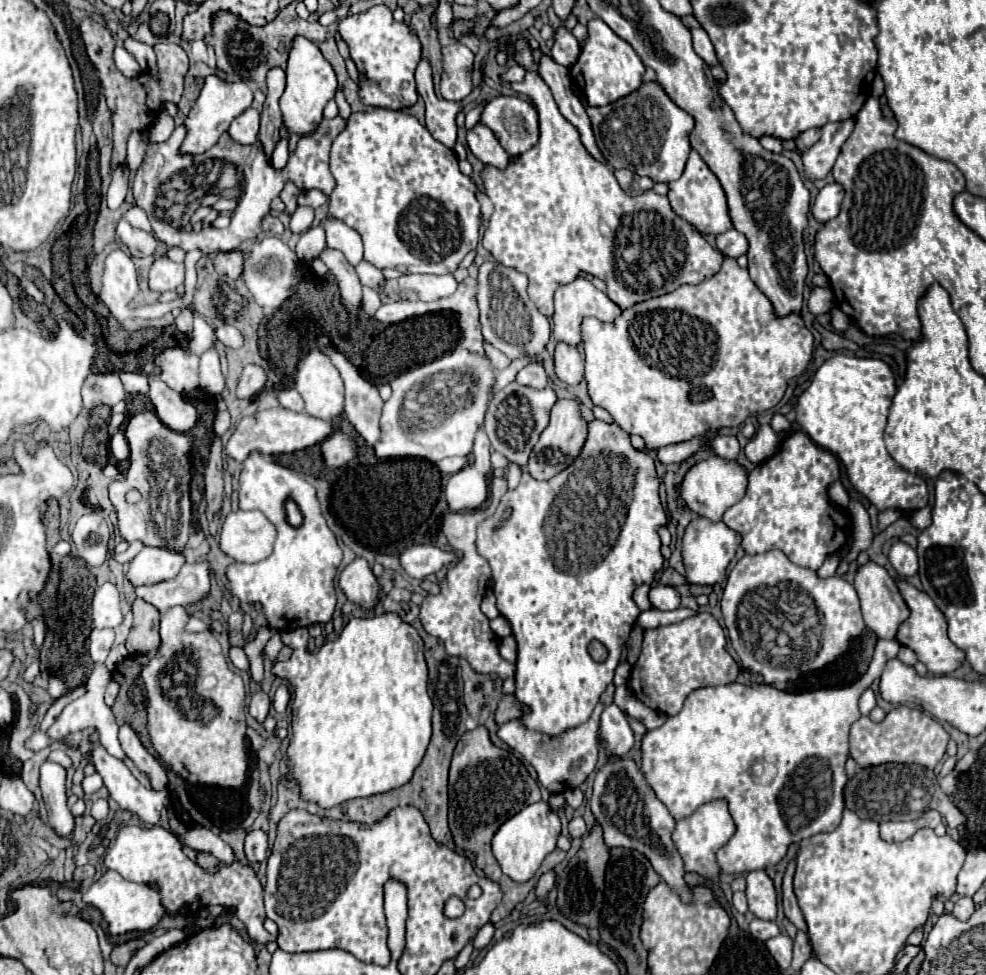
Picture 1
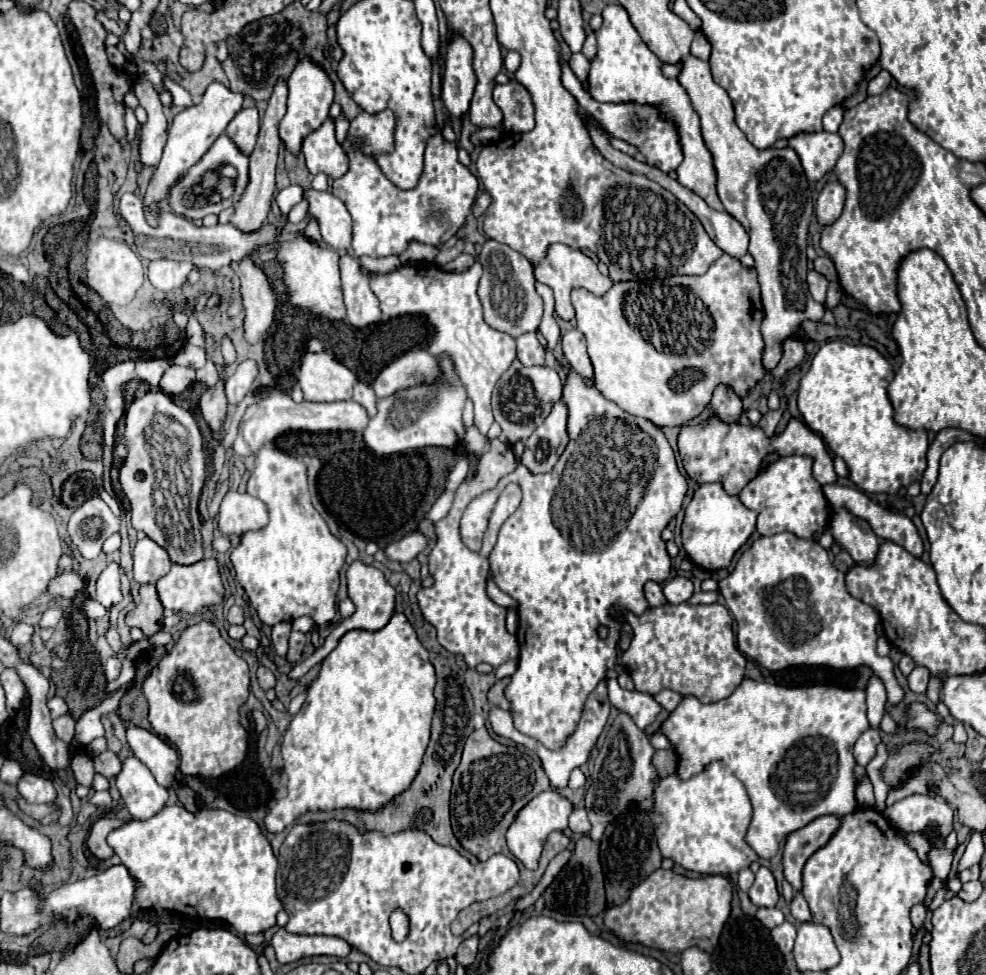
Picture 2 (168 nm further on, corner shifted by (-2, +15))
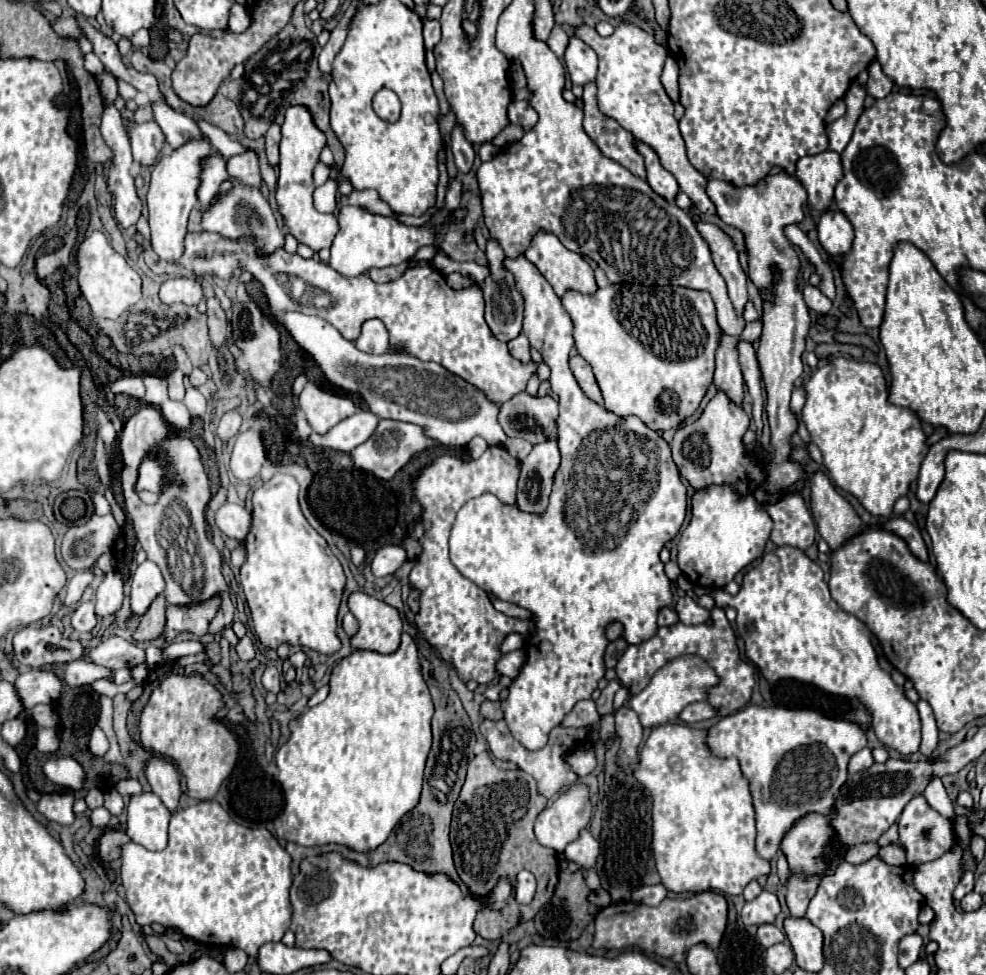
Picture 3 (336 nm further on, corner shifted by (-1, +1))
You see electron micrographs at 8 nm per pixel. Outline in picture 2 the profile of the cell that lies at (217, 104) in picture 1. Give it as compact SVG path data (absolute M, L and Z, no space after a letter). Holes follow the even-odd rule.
M214 81L208 85L206 93L202 95L202 101L198 105L186 107L184 111L180 111L174 117L174 123L170 125L170 131L168 131L168 143L164 147L162 161L154 169L152 183L144 197L148 221L152 221L152 225L156 225L156 219L154 219L156 207L152 207L152 203L168 197L168 189L178 181L178 177L182 177L186 173L186 169L190 169L196 161L200 161L200 157L210 149L210 145L216 141L216 137L220 133L224 133L228 121L242 109L242 103L244 103L244 93L234 93L226 85Z

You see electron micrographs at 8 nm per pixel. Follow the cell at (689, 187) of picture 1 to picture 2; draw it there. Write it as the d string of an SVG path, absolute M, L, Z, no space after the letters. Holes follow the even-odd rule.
M610 5L602 11L602 27L596 31L596 41L598 41L598 51L596 57L592 59L590 67L590 95L596 101L602 103L620 103L620 101L636 101L636 103L652 103L656 105L662 113L672 111L672 119L678 123L680 129L680 143L684 149L684 161L676 169L678 173L678 183L700 195L712 209L724 211L722 201L716 193L716 169L712 155L708 147L704 145L704 139L700 135L700 121L688 101L688 95L680 87L676 79L666 79L660 73L662 61L646 47L646 43L640 39L638 31L632 27L628 21L628 13L620 5Z

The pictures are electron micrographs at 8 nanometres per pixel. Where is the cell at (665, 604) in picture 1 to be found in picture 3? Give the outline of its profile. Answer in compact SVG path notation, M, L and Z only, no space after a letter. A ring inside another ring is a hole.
M681 597L677 601L677 615L679 621L685 625L699 625L709 619L709 611L699 607L691 597Z

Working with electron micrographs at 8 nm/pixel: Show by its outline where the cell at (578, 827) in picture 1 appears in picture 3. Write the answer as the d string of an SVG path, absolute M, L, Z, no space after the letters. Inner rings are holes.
M583 829L583 835L579 835L579 839L575 839L575 843L569 843L565 849L565 857L577 863L583 871L595 867L597 855L599 855L599 843L593 839L593 835L587 829Z

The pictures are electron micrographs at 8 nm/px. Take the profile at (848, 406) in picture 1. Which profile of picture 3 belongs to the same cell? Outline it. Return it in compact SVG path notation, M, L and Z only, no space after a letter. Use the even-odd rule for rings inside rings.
M837 357L829 365L819 367L805 385L807 401L801 411L803 423L811 433L813 443L823 453L823 465L833 483L859 499L859 503L875 517L889 517L899 497L907 495L911 483L919 475L919 467L929 451L919 417L911 409L889 403L883 371L875 363L863 363L847 357Z

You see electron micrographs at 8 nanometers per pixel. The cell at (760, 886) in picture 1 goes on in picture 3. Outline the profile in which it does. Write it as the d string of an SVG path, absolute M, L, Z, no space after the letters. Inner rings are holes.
M763 891L759 897L753 901L747 901L745 907L741 909L741 919L745 925L763 925L763 923L773 923L775 917L779 915L779 901L777 895Z

